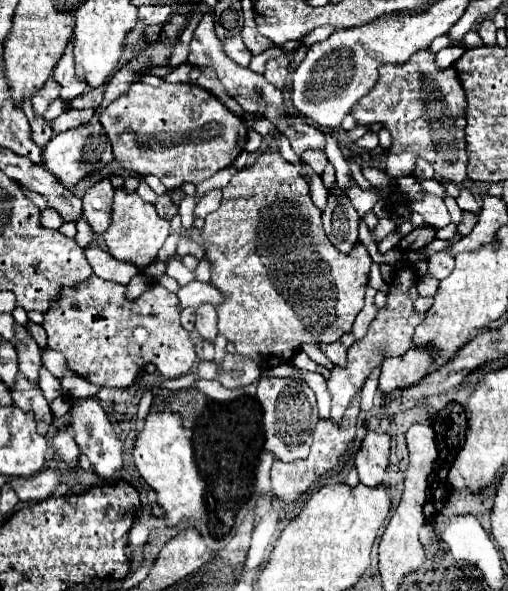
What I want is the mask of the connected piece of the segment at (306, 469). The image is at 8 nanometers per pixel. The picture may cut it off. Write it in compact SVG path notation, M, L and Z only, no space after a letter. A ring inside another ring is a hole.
M359 396L347 408L341 426L335 426L331 420L319 420L319 424L315 428L315 434L313 434L313 444L311 444L311 452L309 452L307 460L295 460L291 464L285 464L285 462L279 462L279 460L273 462L271 484L273 484L275 496L279 500L283 500L285 504L295 502L301 494L305 494L317 482L317 478L321 478L325 472L333 470L339 464L339 458L349 450L349 444L355 440L357 414L359 414Z

